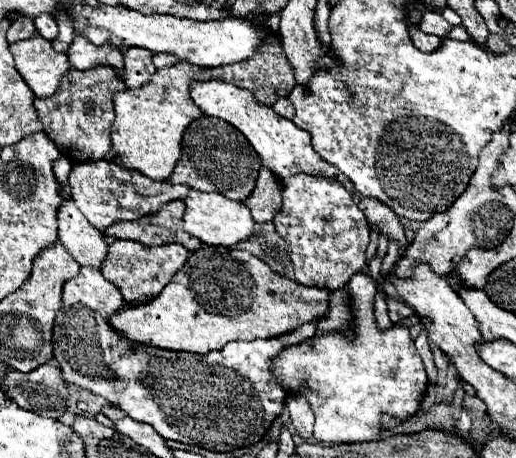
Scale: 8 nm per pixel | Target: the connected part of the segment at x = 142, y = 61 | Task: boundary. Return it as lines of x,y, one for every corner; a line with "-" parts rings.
131,47
131,51
123,53
125,57
125,83
127,87
141,87
143,83
149,83
153,73
157,71
153,65
153,53
143,51
139,47

